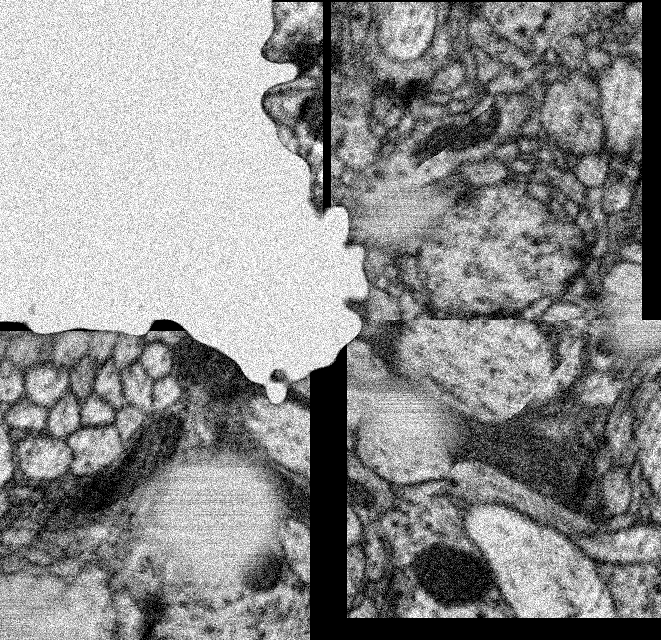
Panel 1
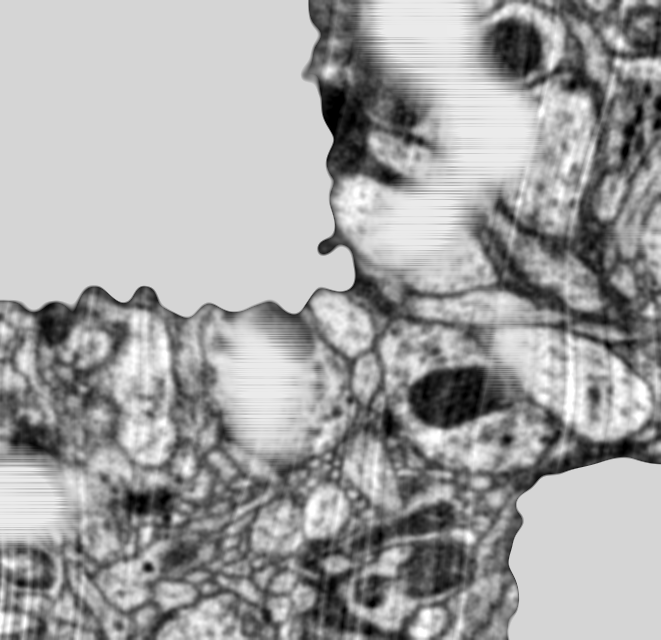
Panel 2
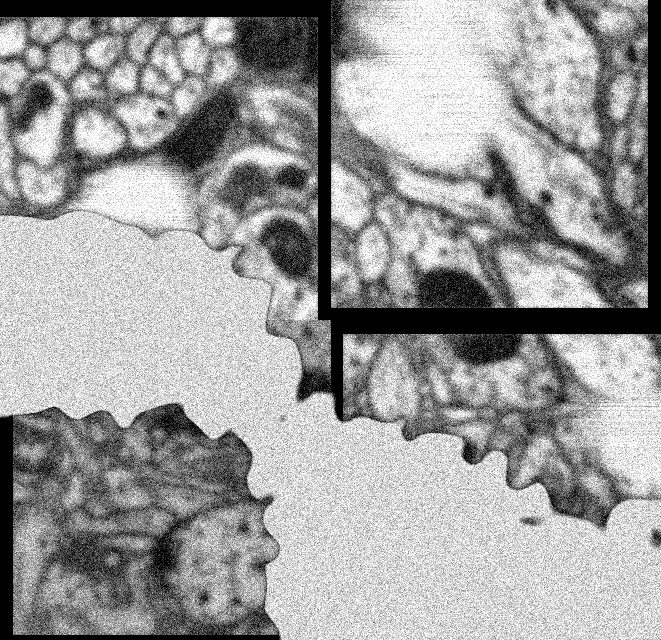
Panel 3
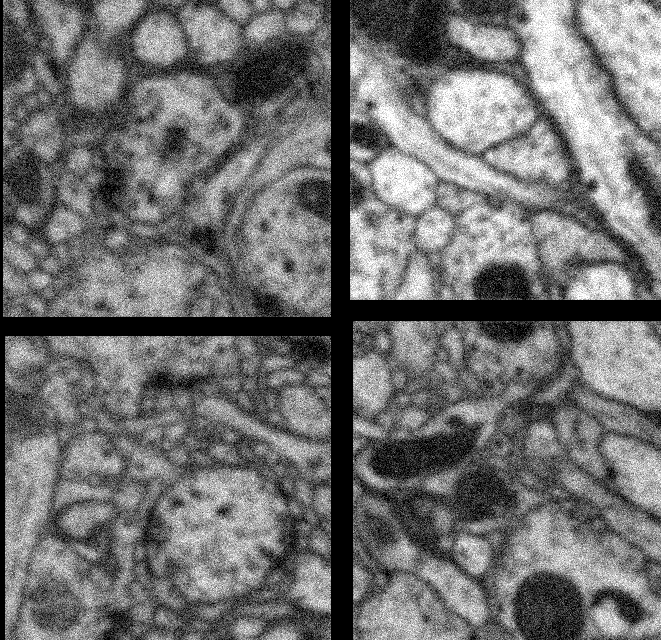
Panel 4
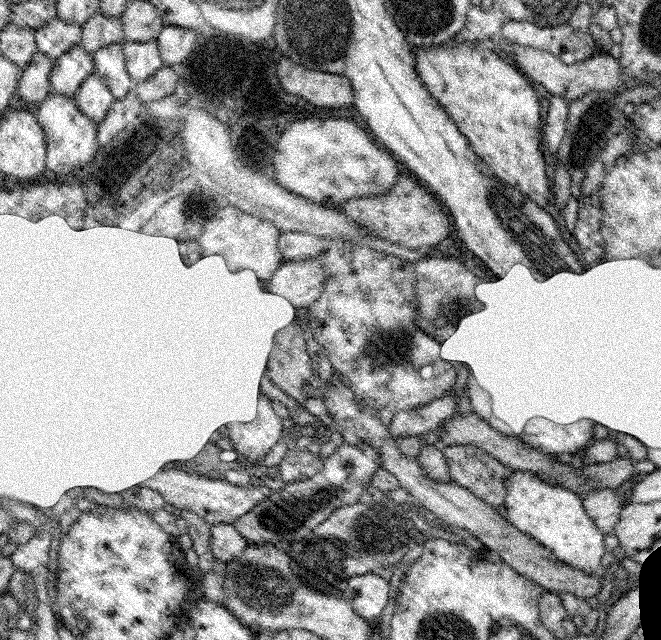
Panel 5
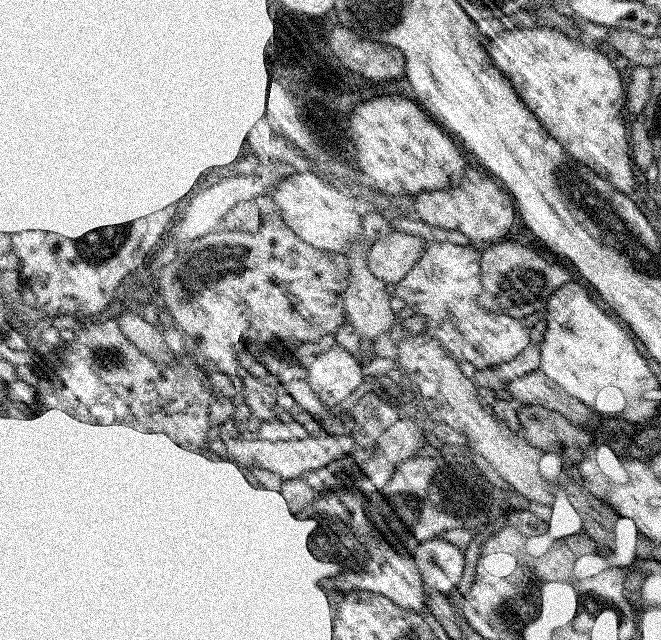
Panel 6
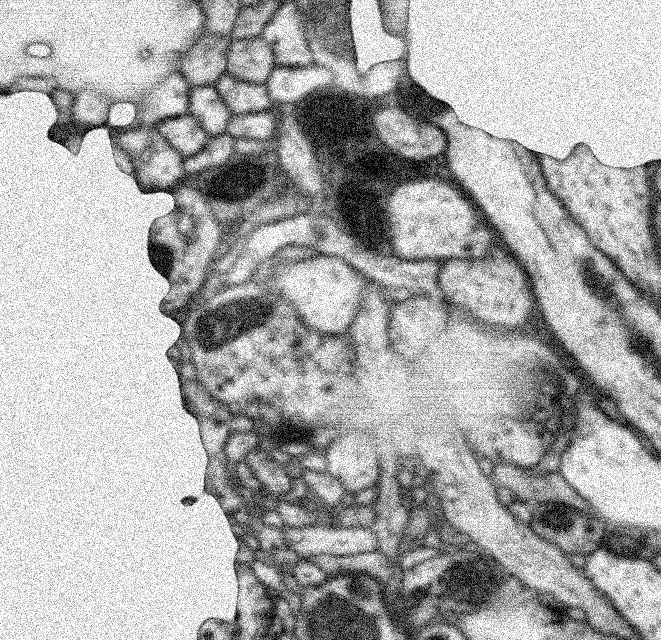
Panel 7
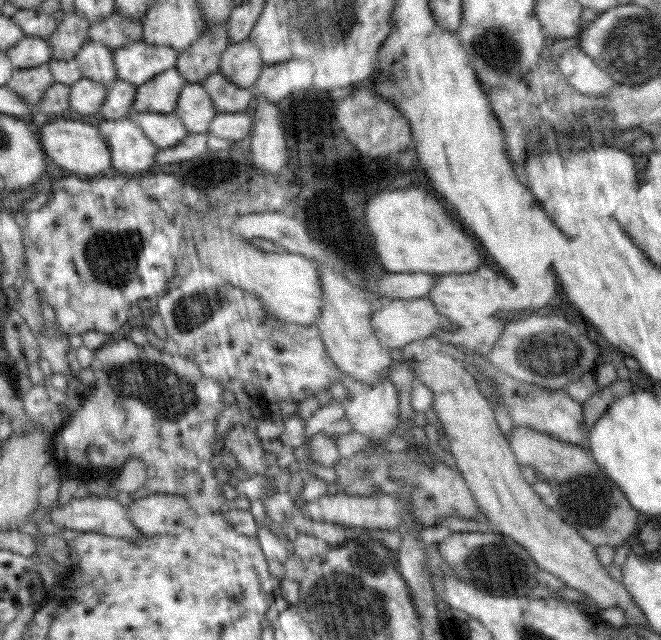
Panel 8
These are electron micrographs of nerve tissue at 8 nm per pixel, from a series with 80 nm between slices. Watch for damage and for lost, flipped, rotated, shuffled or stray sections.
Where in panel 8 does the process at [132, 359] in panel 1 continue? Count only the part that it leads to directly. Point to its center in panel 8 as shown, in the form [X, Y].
[242, 62]

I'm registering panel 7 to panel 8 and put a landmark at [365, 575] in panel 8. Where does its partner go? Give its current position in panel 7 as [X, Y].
[357, 600]

